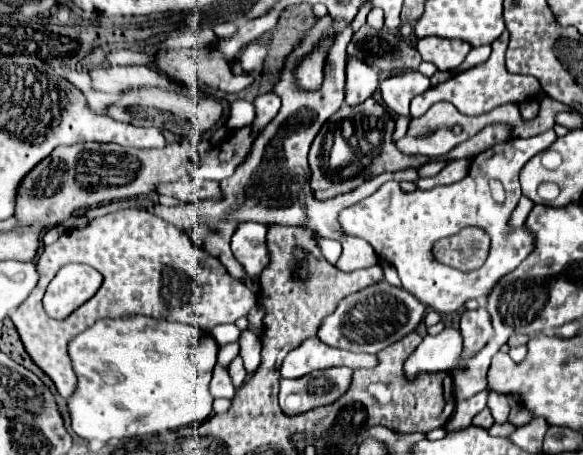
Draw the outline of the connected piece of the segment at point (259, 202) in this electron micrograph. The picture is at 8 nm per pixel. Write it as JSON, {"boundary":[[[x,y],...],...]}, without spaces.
{"boundary":[[[324,16],[318,20],[312,29],[308,30],[296,49],[286,60],[284,71],[280,81],[274,87],[274,93],[282,99],[282,109],[278,111],[278,117],[274,117],[264,129],[260,129],[258,137],[252,143],[250,153],[246,155],[244,163],[230,175],[228,179],[218,181],[220,185],[220,199],[200,199],[196,203],[186,203],[186,205],[176,205],[176,207],[162,207],[162,205],[152,205],[146,211],[158,215],[166,223],[172,223],[180,231],[188,233],[194,241],[194,247],[200,249],[202,253],[208,253],[226,267],[226,271],[244,283],[246,271],[244,267],[236,261],[236,257],[230,251],[230,237],[234,235],[234,225],[244,223],[244,221],[258,221],[264,225],[270,223],[284,223],[284,225],[300,225],[314,229],[322,237],[336,239],[342,243],[344,251],[342,257],[338,259],[336,267],[340,271],[356,271],[364,267],[372,267],[378,263],[374,257],[372,245],[368,245],[364,239],[356,239],[350,235],[344,235],[340,225],[336,223],[336,215],[346,209],[348,205],[354,205],[362,201],[364,197],[372,195],[374,191],[380,189],[386,181],[408,181],[416,183],[420,190],[430,190],[437,186],[450,185],[468,174],[470,161],[467,159],[452,160],[449,164],[433,178],[418,177],[418,169],[404,169],[404,171],[394,171],[394,173],[382,173],[376,175],[368,181],[364,181],[358,189],[346,195],[338,195],[336,199],[330,201],[316,201],[310,193],[310,167],[308,167],[308,149],[320,127],[326,123],[326,119],[340,109],[340,105],[345,101],[345,81],[346,81],[346,48],[350,43],[354,31],[352,25],[348,25],[337,37],[334,37],[332,51],[326,57],[326,67],[324,67],[324,83],[318,91],[296,91],[296,79],[294,79],[294,69],[301,63],[303,58],[316,49],[324,32],[331,27],[333,20],[329,16]]]}

